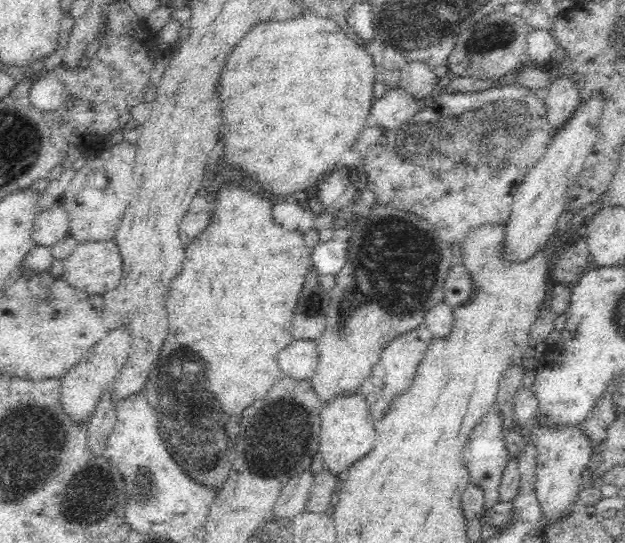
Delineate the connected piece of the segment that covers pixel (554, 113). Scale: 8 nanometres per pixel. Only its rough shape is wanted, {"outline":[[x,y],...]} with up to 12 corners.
{"outline":[[571,76],[548,85],[544,104],[554,136],[577,109]]}

